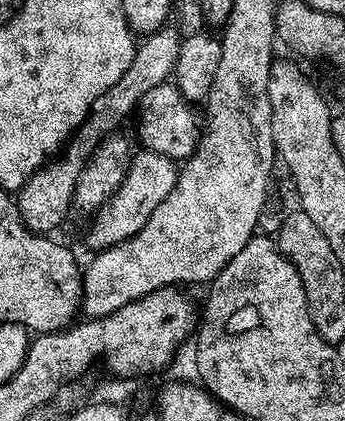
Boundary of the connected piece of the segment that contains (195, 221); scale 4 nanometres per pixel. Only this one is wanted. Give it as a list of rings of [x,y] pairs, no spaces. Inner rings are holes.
[[[220,95],[220,103],[212,103],[212,116],[205,118],[202,123],[202,131],[204,127],[204,136],[195,144],[196,152],[188,159],[188,164],[179,168],[176,187],[169,196],[166,197],[160,205],[153,211],[153,215],[146,225],[142,226],[140,232],[133,236],[132,239],[122,241],[118,245],[108,247],[104,251],[93,254],[91,257],[92,264],[85,266],[82,271],[82,311],[84,311],[89,320],[101,319],[110,313],[114,313],[118,309],[133,303],[134,301],[146,297],[151,291],[156,291],[160,287],[168,287],[171,285],[184,285],[180,283],[204,283],[215,279],[216,274],[226,266],[229,261],[238,253],[242,253],[245,245],[252,240],[252,236],[257,234],[258,227],[256,222],[260,219],[260,210],[264,207],[264,198],[270,190],[270,183],[264,179],[264,175],[260,175],[260,163],[256,163],[256,155],[252,155],[254,148],[254,140],[248,139],[248,115],[244,115],[244,99],[240,99],[240,95]]]

